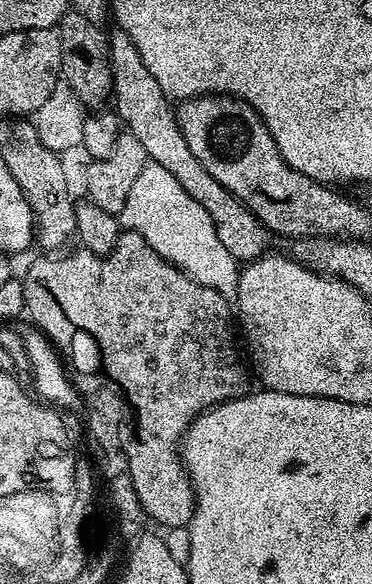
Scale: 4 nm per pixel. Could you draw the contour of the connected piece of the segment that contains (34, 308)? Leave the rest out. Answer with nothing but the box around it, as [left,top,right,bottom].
[22,230,250,528]

